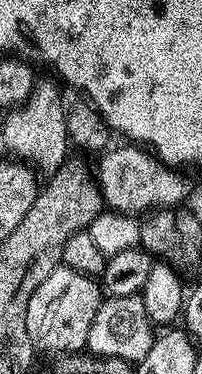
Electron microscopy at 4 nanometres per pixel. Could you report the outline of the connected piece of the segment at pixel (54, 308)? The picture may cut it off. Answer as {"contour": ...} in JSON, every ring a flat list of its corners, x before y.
{"contour":[[68,268,54,270,48,278,41,281,37,291,29,297,25,319,27,320,30,331,34,335,45,334,56,324,57,318,70,318,69,326,63,327,58,332,57,338,69,349,66,351,84,351,86,349,85,341,87,340,89,324,92,322,99,305,97,290,99,291,98,283,92,277,79,274,76,270]]}

